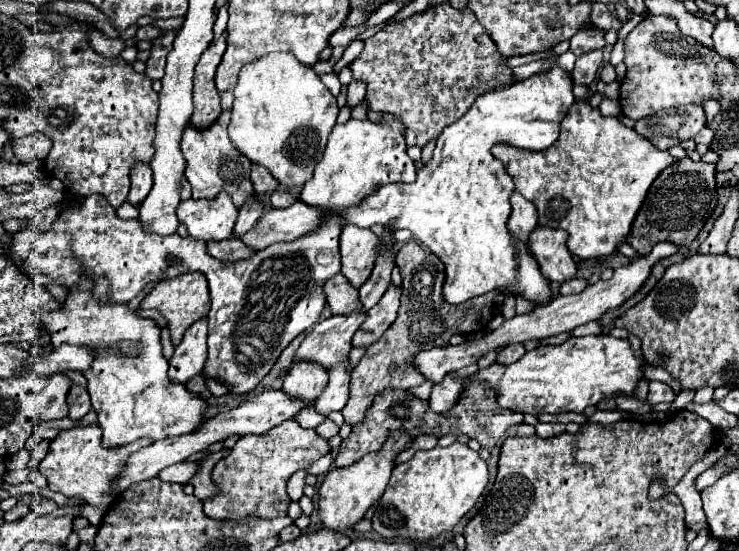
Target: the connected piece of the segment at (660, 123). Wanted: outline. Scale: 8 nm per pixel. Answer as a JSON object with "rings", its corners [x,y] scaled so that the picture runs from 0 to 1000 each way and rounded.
{"rings":[[[940,189],[889,203],[859,221],[859,236],[878,258],[884,258],[892,272],[903,272],[908,265],[922,261],[924,254],[938,250],[951,229],[954,200]]]}

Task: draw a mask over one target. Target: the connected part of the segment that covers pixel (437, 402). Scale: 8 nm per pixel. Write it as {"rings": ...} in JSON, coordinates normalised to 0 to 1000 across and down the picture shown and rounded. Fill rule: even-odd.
{"rings":[[[605,679],[605,686],[585,701],[581,722],[581,737],[586,748],[601,750],[608,746],[618,730],[624,715],[624,701],[632,693],[632,686],[610,686],[610,679]]]}

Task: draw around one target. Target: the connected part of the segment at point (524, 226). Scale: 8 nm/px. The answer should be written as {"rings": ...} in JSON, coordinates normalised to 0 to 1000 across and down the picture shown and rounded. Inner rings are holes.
{"rings":[[[702,348],[691,352],[691,392],[686,399],[689,417],[694,421],[694,428],[705,439],[713,443],[716,436],[716,421],[721,414],[727,414],[727,381],[721,374],[721,367],[716,367],[713,359],[708,359]]]}

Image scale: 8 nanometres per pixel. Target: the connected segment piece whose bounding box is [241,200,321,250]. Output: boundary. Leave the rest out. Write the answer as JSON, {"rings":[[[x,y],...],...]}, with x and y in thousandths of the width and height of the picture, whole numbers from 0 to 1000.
{"rings":[[[402,363],[386,381],[367,377],[337,421],[326,428],[326,436],[342,454],[356,454],[359,446],[372,439],[394,439],[399,432],[407,432],[413,428],[413,421],[426,417],[426,410],[432,407],[434,385]]]}

